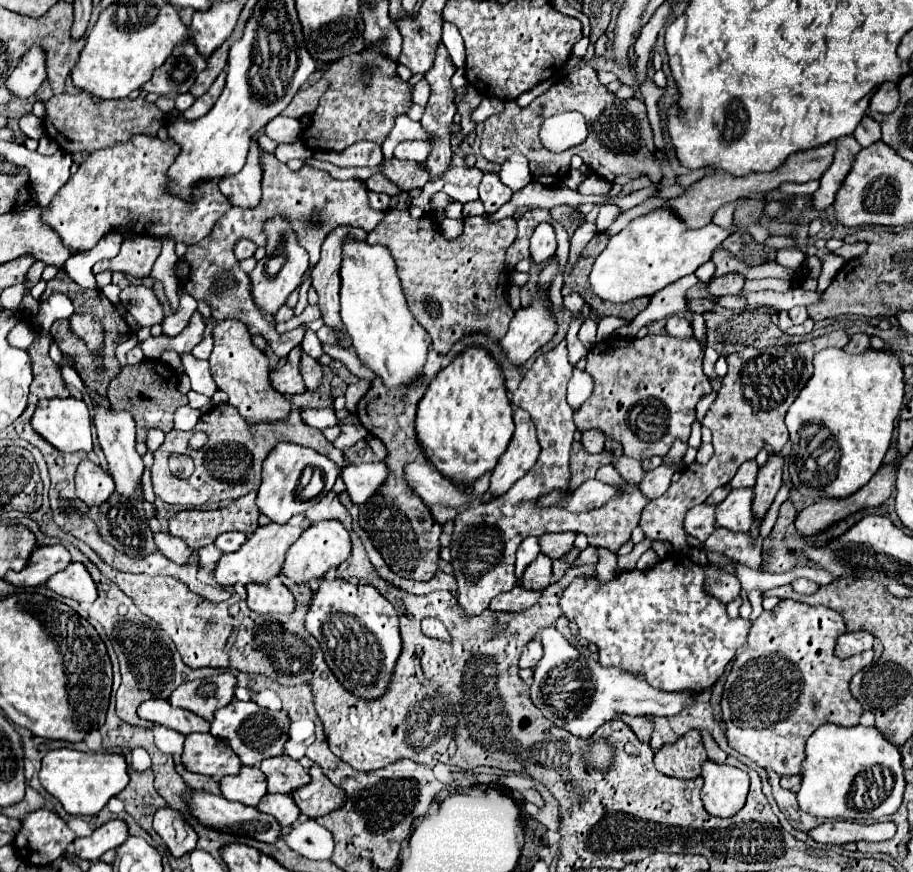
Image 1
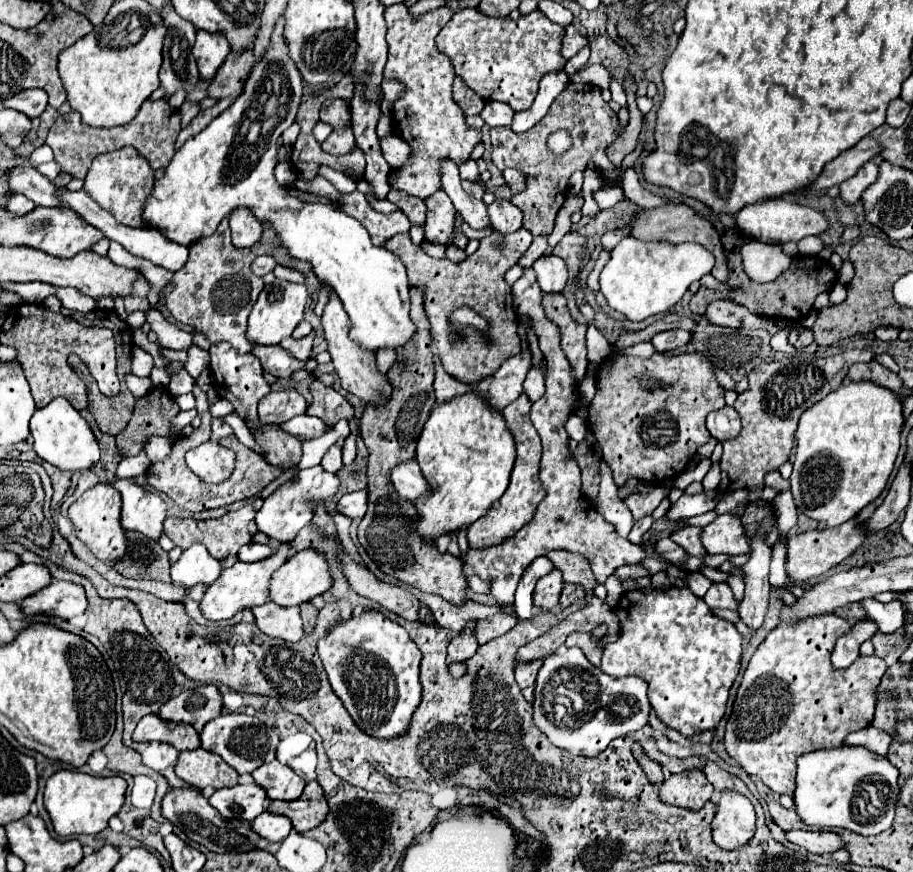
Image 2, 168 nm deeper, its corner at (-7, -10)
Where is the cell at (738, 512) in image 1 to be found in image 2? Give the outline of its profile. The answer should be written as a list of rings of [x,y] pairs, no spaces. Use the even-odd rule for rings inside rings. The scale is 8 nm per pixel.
[[[729,513],[715,517],[709,525],[701,531],[701,543],[705,547],[705,553],[717,555],[741,555],[749,553],[747,539],[743,535],[743,523],[739,517],[733,517]]]

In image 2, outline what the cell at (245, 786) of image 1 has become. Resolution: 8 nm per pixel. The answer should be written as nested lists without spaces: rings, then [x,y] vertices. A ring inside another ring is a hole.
[[[235,785],[229,789],[217,789],[209,797],[209,805],[215,807],[223,819],[243,819],[253,821],[265,811],[263,801],[267,799],[261,787],[253,785]]]

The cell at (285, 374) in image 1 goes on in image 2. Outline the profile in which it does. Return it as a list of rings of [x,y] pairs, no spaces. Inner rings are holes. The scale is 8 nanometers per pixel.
[[[271,391],[259,401],[259,423],[283,423],[295,415],[303,415],[307,409],[305,399],[297,391]]]

